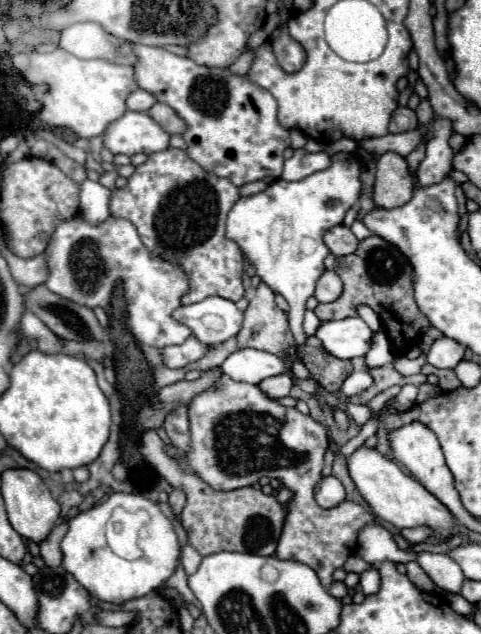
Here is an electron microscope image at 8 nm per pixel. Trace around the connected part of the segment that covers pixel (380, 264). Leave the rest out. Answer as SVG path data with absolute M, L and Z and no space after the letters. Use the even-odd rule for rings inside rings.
M370 236L358 244L358 250L354 254L336 258L334 272L342 278L344 292L332 304L318 304L318 308L314 312L322 322L328 322L332 318L354 316L356 306L368 304L370 308L376 310L378 316L382 316L382 314L390 316L390 320L384 318L388 328L398 328L398 330L386 330L386 334L390 334L398 354L404 354L408 350L408 346L414 340L418 340L418 334L422 334L430 326L430 322L426 320L426 316L418 310L418 306L414 302L412 268L408 264L408 260L404 260L404 256L398 252L396 246L388 244L386 240L380 240L380 236Z

